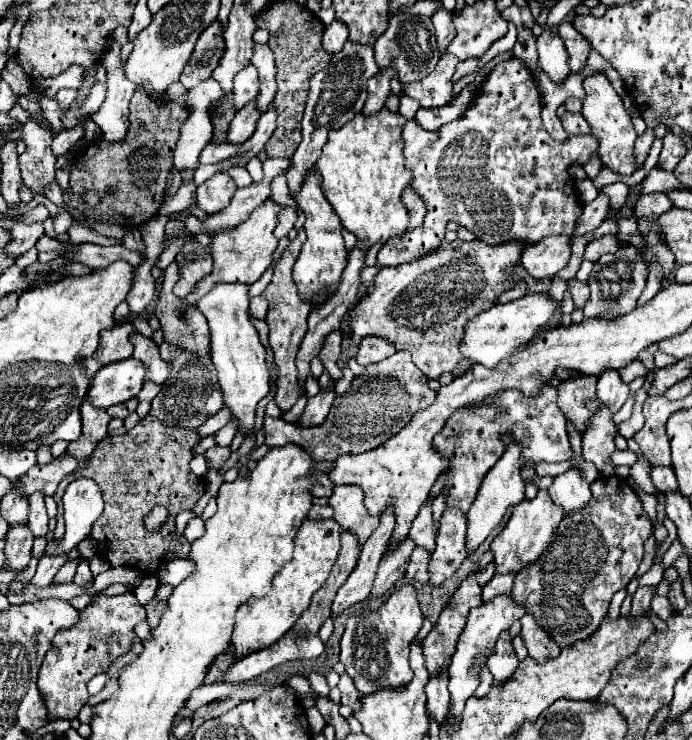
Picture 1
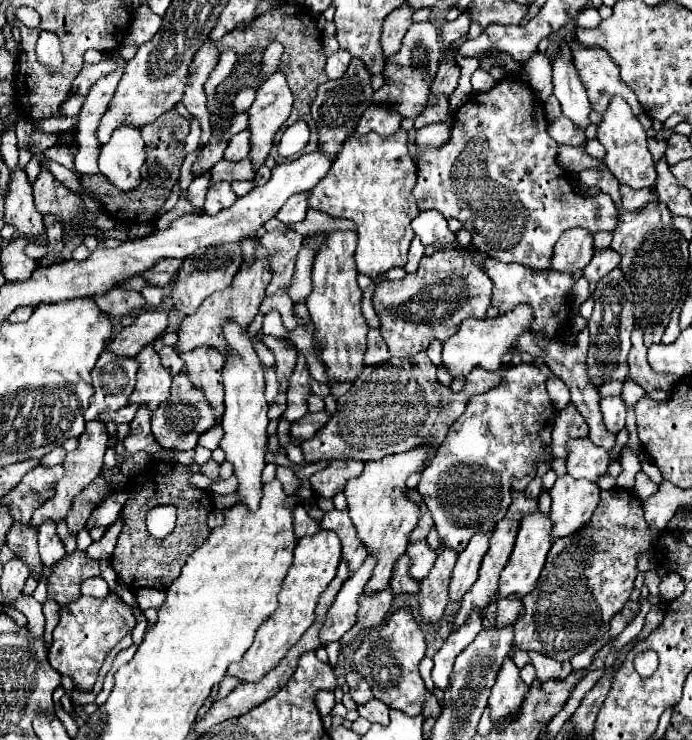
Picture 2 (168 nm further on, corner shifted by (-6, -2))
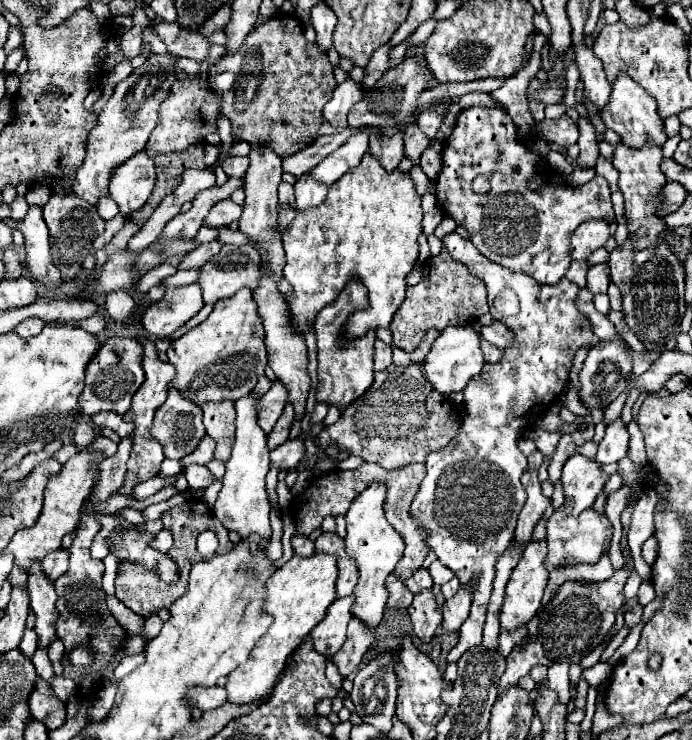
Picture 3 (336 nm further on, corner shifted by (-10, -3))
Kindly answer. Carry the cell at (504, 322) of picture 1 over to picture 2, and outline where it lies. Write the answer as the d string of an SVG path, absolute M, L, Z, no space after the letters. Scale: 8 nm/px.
M518 305L512 311L498 315L494 319L464 319L464 323L460 325L460 331L452 339L444 341L442 363L448 367L448 371L454 377L468 375L474 367L482 367L486 371L498 371L502 367L504 353L512 351L518 337L530 331L532 319L534 315L530 305Z

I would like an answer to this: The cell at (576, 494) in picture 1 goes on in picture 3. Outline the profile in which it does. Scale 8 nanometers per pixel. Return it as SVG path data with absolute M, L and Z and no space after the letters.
M568 504L560 506L546 524L546 542L548 542L548 556L546 556L546 570L566 568L576 564L596 564L610 548L612 540L612 524L606 516L598 514L594 508L584 510L578 516L568 512Z

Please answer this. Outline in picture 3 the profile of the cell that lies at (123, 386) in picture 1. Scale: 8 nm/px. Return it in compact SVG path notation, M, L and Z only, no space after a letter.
M132 338L106 340L86 368L86 386L84 386L84 392L80 394L80 400L78 400L82 412L88 416L98 414L102 410L126 414L130 408L132 396L136 394L136 390L144 382L142 356L144 356L144 348Z

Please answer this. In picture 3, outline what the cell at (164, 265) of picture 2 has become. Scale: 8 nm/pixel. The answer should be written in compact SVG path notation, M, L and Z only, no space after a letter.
M218 240L208 242L208 244L202 244L200 248L196 248L196 252L190 252L190 254L184 258L184 262L180 264L180 270L190 270L190 268L200 268L200 266L204 266L208 260L212 260L212 258L220 252L222 246L224 246L224 244L218 242Z

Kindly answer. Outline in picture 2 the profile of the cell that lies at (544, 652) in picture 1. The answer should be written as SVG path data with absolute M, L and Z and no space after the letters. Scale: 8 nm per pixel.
M530 651L528 655L530 655L530 661L532 661L534 669L536 669L536 677L540 681L544 681L544 679L564 679L572 671L570 661L558 663L556 659L552 659L552 657L544 655L544 653L536 653L536 651Z

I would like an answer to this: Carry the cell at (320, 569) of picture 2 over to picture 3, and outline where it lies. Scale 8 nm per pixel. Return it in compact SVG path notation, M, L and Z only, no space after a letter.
M314 554L312 558L292 556L282 568L278 568L266 582L264 612L274 618L268 632L252 648L246 664L228 674L226 692L228 704L244 706L268 698L284 670L284 664L292 652L302 644L308 632L322 620L326 608L336 600L336 558L328 554Z

